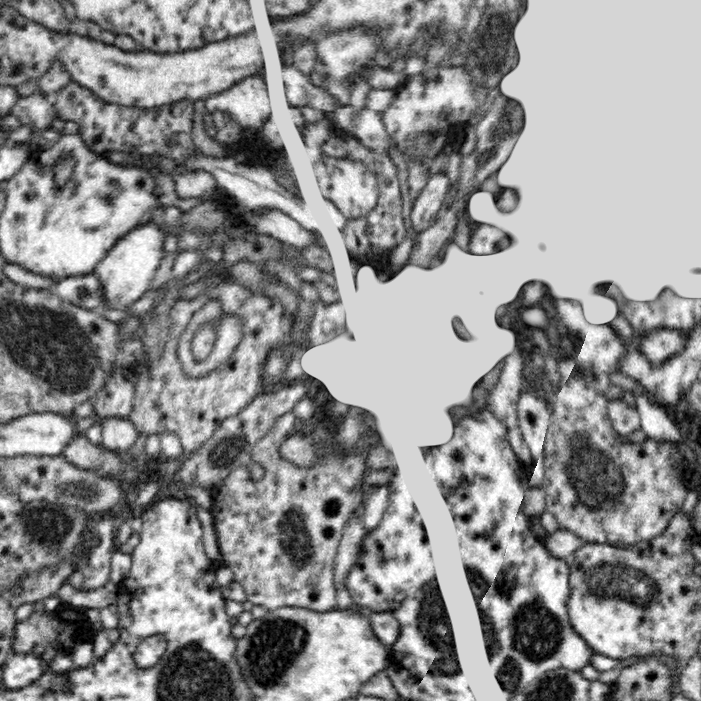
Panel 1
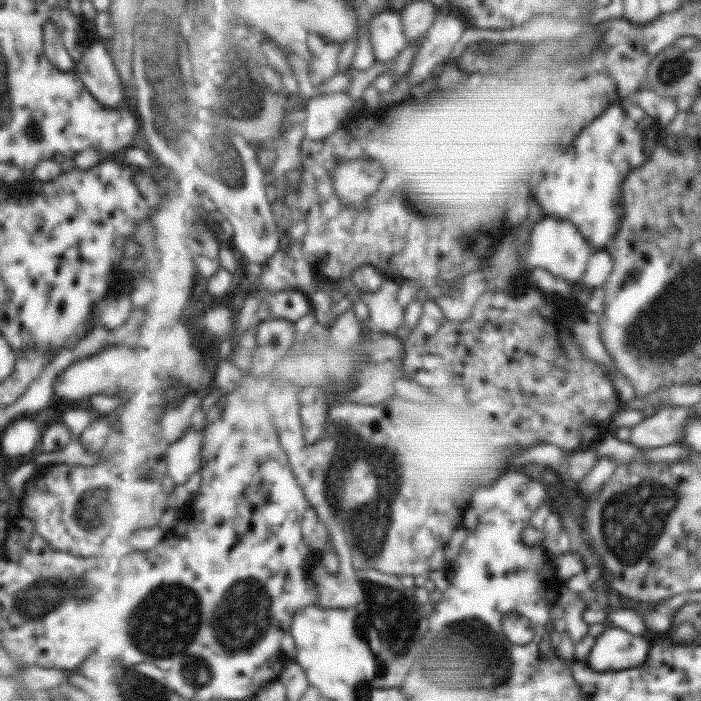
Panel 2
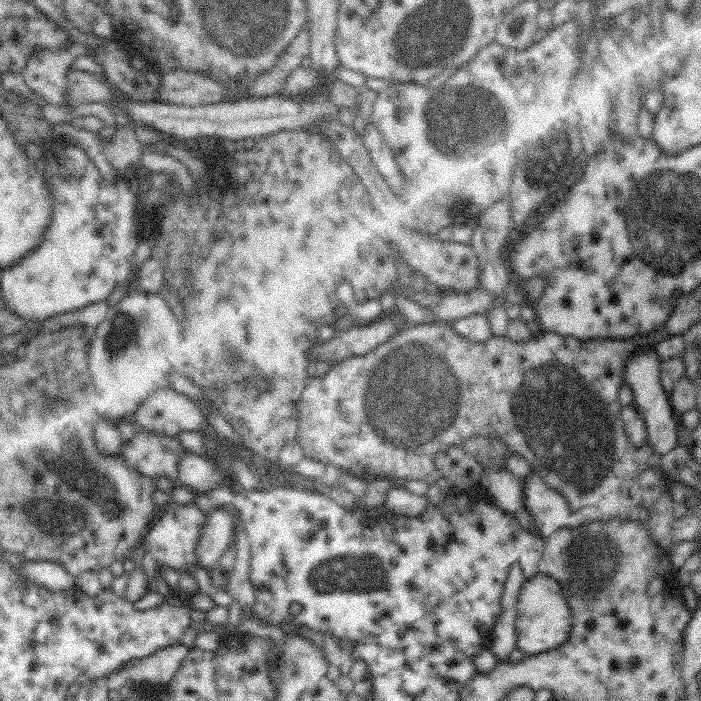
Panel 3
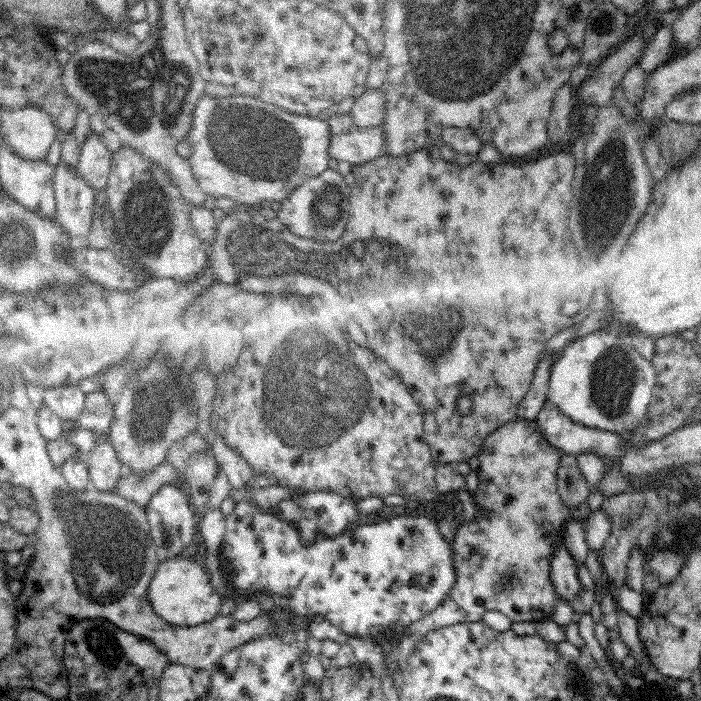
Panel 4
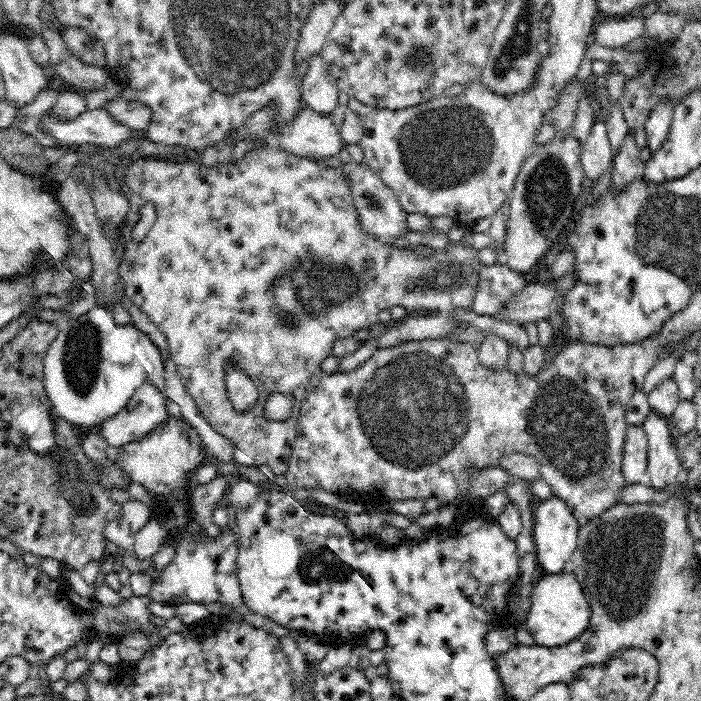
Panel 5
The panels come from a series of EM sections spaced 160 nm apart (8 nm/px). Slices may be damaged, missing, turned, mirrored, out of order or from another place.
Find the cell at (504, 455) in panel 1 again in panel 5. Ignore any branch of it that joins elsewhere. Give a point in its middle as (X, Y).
(296, 564)

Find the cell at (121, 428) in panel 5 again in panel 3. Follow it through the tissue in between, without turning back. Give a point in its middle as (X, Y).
(168, 413)

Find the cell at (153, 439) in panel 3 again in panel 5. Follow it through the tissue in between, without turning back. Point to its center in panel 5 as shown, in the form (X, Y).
(203, 571)

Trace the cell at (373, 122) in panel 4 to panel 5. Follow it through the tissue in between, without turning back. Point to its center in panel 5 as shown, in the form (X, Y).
(319, 94)

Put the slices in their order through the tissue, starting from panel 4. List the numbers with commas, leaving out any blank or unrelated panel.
4, 5, 3, 1, 2

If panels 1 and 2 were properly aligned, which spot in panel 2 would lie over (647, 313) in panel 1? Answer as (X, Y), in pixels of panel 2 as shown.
(63, 342)

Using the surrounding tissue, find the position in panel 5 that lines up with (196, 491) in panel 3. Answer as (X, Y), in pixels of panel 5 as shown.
(181, 486)

